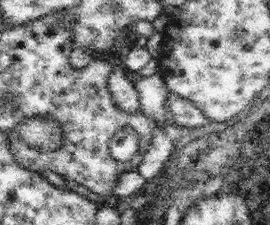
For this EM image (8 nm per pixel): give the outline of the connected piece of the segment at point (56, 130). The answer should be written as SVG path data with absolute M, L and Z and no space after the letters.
M51 116L25 120L16 133L30 145L43 146L46 150L58 149L62 143L59 124Z

